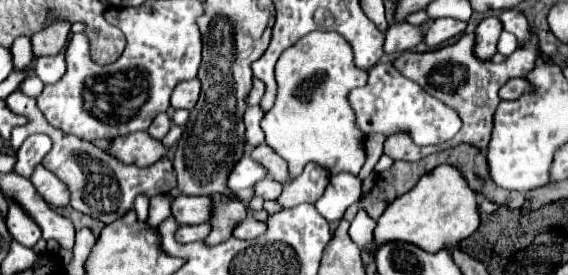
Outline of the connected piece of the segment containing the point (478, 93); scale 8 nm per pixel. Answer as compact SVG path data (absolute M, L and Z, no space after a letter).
M530 31L530 39L526 41L526 45L518 47L500 65L494 65L488 61L478 61L478 57L474 57L474 33L464 33L456 43L434 49L434 51L426 51L426 53L406 51L406 53L402 53L394 61L394 67L410 81L416 81L418 85L422 85L422 89L426 89L426 93L430 93L438 101L452 105L452 109L458 111L458 115L462 119L462 129L454 135L452 141L446 141L442 145L432 145L432 147L404 143L404 135L394 133L394 137L386 139L384 153L394 161L398 161L398 159L400 161L420 161L422 157L426 157L430 153L438 153L438 151L450 149L454 145L460 145L460 143L468 143L480 151L486 151L488 141L490 141L490 133L492 133L492 117L494 117L494 111L500 103L500 97L498 97L500 87L512 77L526 77L526 73L530 73L530 69L534 69L538 55L540 55L538 35L532 31Z

